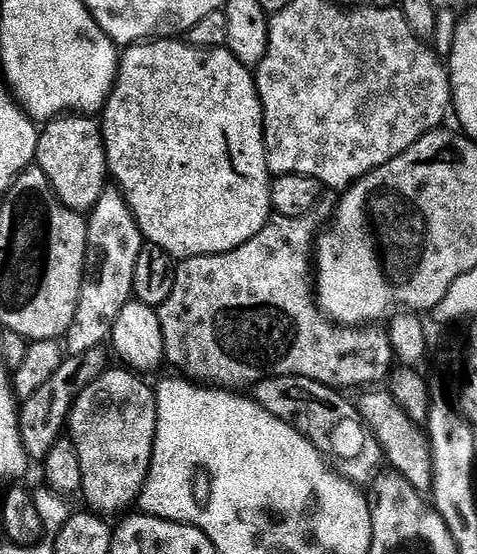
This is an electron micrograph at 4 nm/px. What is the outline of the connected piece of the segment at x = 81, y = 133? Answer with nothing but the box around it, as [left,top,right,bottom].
[36,114,108,215]

